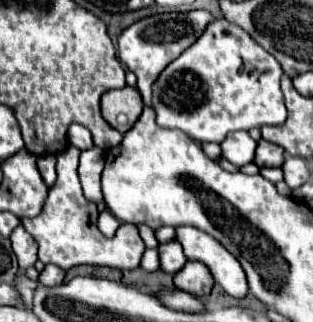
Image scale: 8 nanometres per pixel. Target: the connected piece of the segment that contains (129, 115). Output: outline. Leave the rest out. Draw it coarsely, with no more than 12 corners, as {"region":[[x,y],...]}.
{"region":[[129,85],[101,97],[101,111],[125,133],[143,111],[141,93]]}

